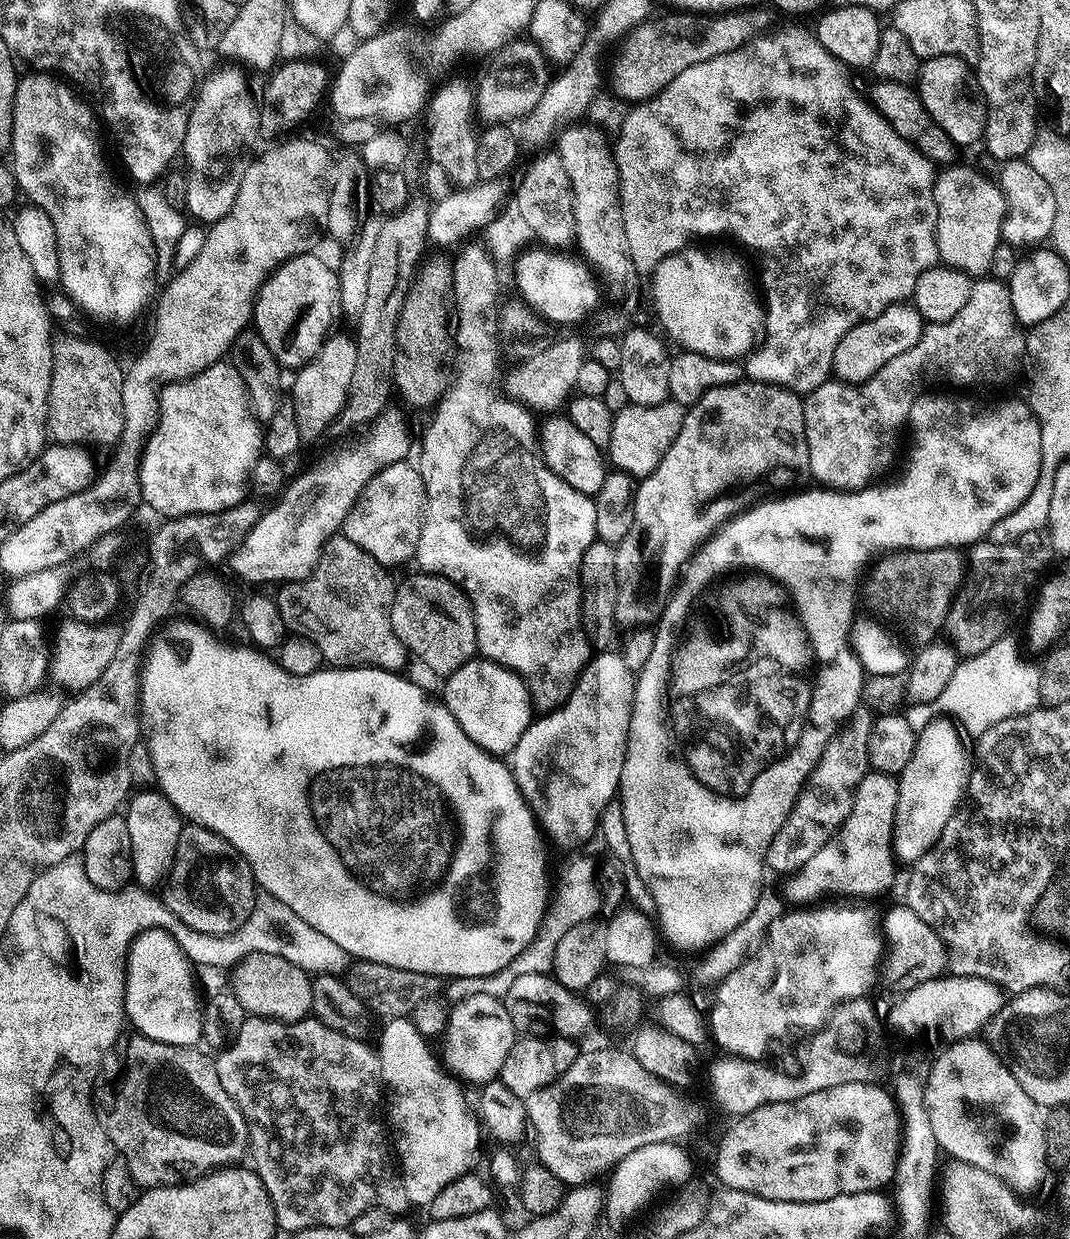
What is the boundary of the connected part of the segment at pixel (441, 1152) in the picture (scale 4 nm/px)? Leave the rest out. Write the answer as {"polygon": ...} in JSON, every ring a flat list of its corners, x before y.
{"polygon":[[389,1019,383,1026,385,1028,380,1032,378,1043,380,1078,386,1089,387,1100,389,1096,388,1108,386,1100,386,1120,394,1133,394,1156,398,1161,398,1171,404,1182,409,1205,426,1206,434,1202,438,1193,445,1186,450,1186,454,1178,464,1176,473,1167,476,1151,480,1148,482,1128,477,1117,468,1111,461,1081,455,1075,447,1076,444,1073,443,1066,432,1053,433,1045,418,1032,411,1019]]}

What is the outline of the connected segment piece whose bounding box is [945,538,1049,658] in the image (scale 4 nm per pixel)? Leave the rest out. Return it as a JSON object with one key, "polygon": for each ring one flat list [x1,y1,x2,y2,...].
{"polygon":[[987,538,971,545,970,571,967,573,960,595,952,603,951,613,945,624,947,635,950,634,951,636,949,637,950,642,959,655,966,658,977,656,984,650,990,650,990,646,994,646,994,642,998,642,1004,636,1009,635,1011,628,1008,627,1023,614,1027,604,1029,607,1030,601,1045,575,1044,563,1048,560,1047,555,1049,556,1049,553,1044,550,1027,552,1020,549,1016,543,993,544]]}

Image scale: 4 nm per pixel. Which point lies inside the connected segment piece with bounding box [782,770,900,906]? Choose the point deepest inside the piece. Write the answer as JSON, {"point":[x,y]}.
{"point":[861,854]}

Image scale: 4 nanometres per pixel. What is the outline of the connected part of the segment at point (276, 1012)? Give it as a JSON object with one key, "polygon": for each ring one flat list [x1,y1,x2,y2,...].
{"polygon":[[252,955,241,960,240,988,235,989,248,1016,264,1016,267,1020,302,1020,312,1012,312,976,284,958]]}

